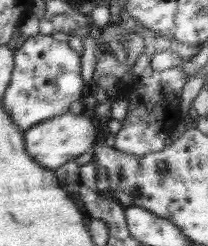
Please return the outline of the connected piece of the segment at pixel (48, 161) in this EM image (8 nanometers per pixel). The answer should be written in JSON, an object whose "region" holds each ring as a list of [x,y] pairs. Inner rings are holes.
{"region":[[[68,111],[66,114],[61,114],[61,117],[42,122],[41,125],[25,130],[24,133],[26,134],[26,149],[28,149],[31,158],[36,159],[41,166],[52,169],[66,165],[68,160],[84,154],[88,148],[92,148],[96,144],[94,142],[96,140],[96,128],[94,128],[92,120],[84,116],[84,112],[76,116],[76,114]]]}

